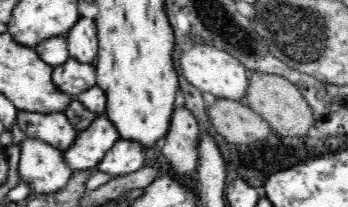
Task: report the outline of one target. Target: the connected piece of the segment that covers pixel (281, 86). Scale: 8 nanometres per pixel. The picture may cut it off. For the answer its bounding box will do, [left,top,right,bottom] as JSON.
[244,69,313,139]

